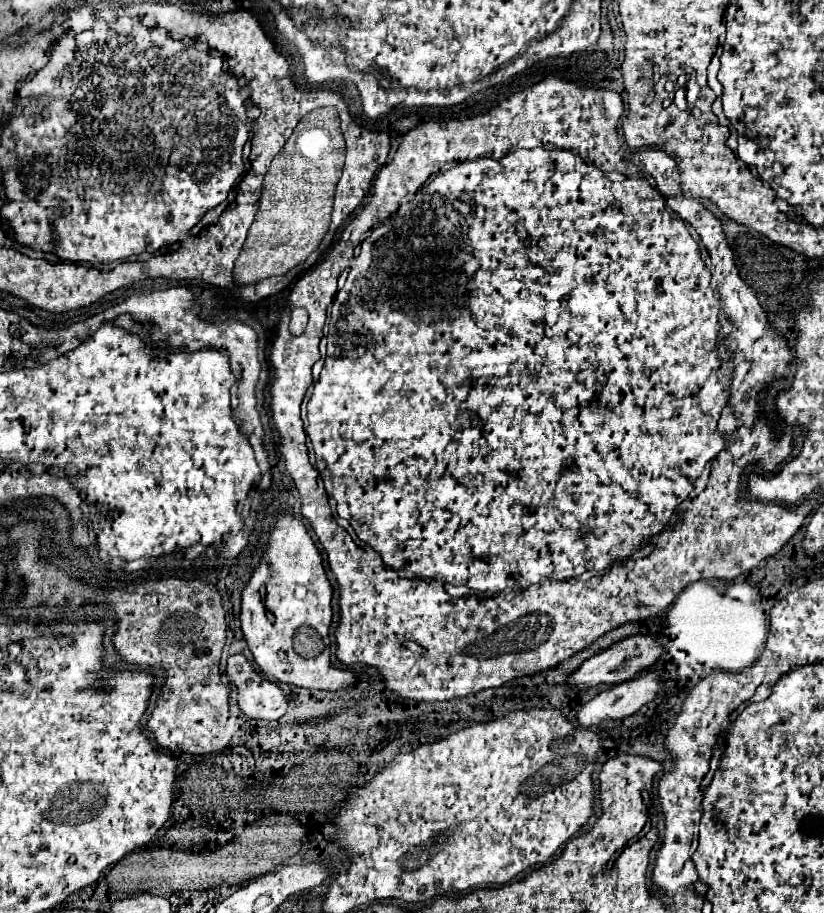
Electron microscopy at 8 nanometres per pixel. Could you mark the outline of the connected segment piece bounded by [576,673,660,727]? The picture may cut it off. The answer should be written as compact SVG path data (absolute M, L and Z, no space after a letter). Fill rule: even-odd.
M654 673L618 683L584 703L576 715L576 721L582 727L592 727L604 721L624 719L638 711L644 703L652 701L658 693L658 687L660 683Z

